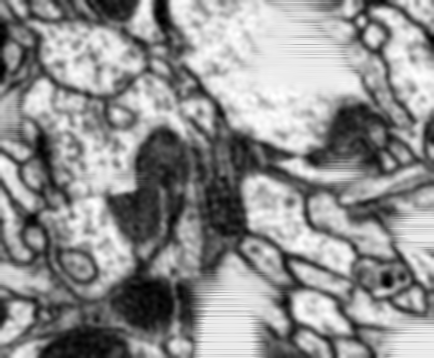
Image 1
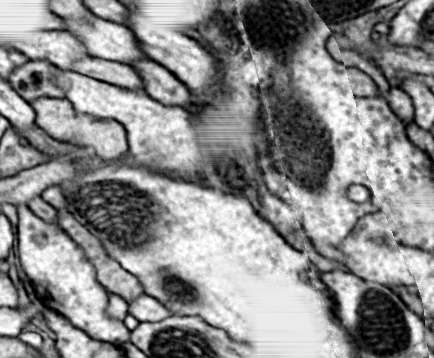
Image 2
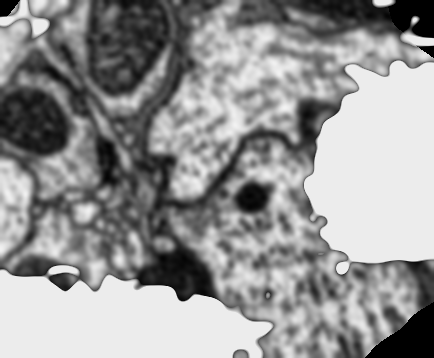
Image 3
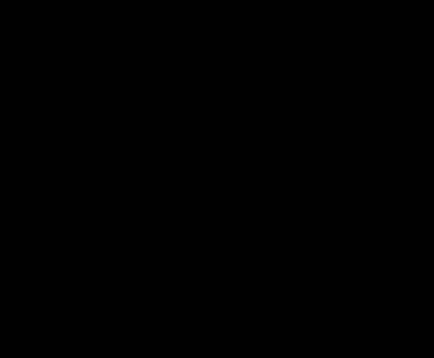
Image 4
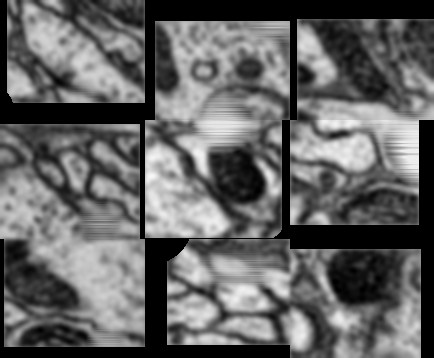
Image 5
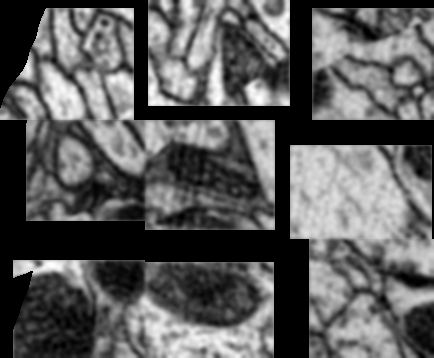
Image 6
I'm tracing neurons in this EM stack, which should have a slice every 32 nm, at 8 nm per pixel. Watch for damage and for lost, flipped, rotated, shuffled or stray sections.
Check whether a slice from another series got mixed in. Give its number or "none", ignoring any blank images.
3

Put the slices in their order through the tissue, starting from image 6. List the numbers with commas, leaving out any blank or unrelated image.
6, 1, 2, 5

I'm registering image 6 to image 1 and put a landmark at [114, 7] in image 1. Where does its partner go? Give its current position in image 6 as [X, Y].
[418, 329]

